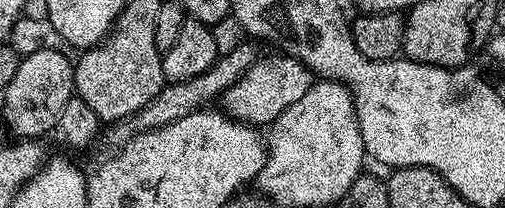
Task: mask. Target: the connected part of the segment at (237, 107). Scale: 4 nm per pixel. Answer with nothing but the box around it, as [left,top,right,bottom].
[219,52,315,128]

